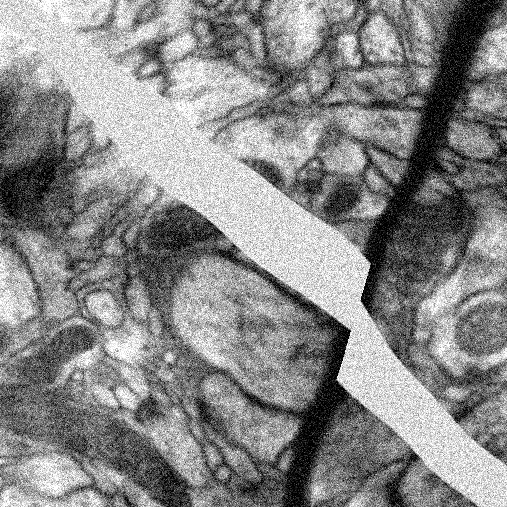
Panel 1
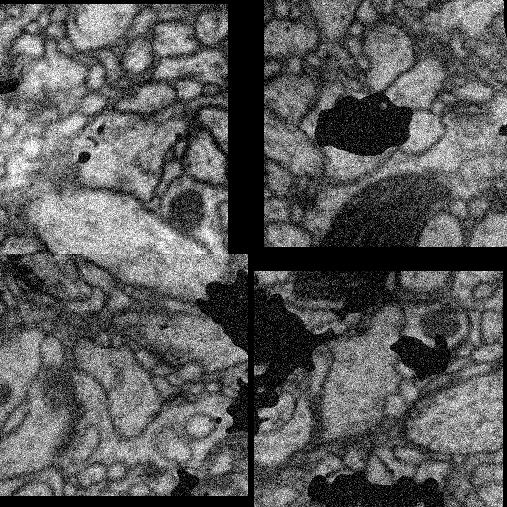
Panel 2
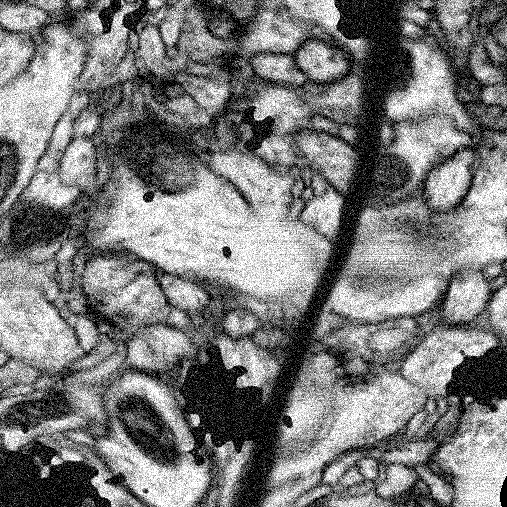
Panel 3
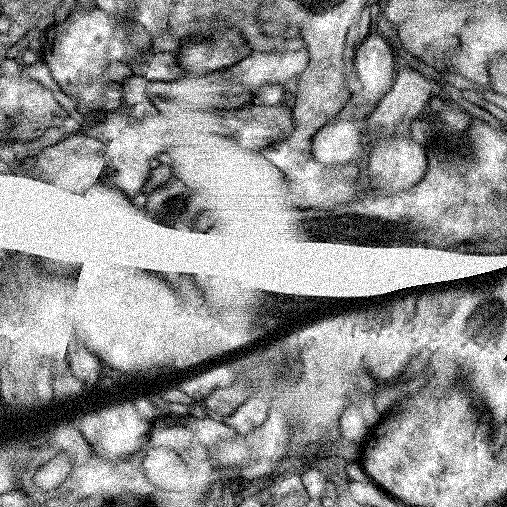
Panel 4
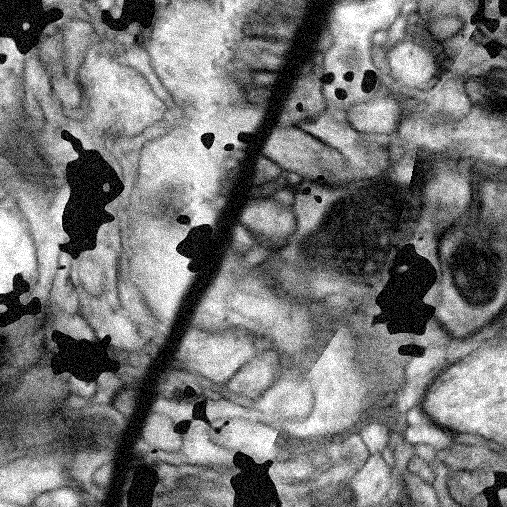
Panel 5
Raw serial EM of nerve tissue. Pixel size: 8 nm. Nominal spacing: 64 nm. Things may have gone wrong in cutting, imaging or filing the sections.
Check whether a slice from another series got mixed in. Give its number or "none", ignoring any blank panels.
none

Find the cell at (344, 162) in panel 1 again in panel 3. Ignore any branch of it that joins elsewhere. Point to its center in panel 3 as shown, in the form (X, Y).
(327, 215)

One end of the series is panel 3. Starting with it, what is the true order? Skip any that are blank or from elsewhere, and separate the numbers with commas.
3, 2, 4, 5, 1

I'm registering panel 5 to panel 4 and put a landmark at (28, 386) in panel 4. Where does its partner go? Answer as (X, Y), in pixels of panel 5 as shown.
(96, 279)

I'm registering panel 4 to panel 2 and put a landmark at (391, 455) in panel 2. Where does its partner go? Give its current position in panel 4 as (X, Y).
(348, 486)

